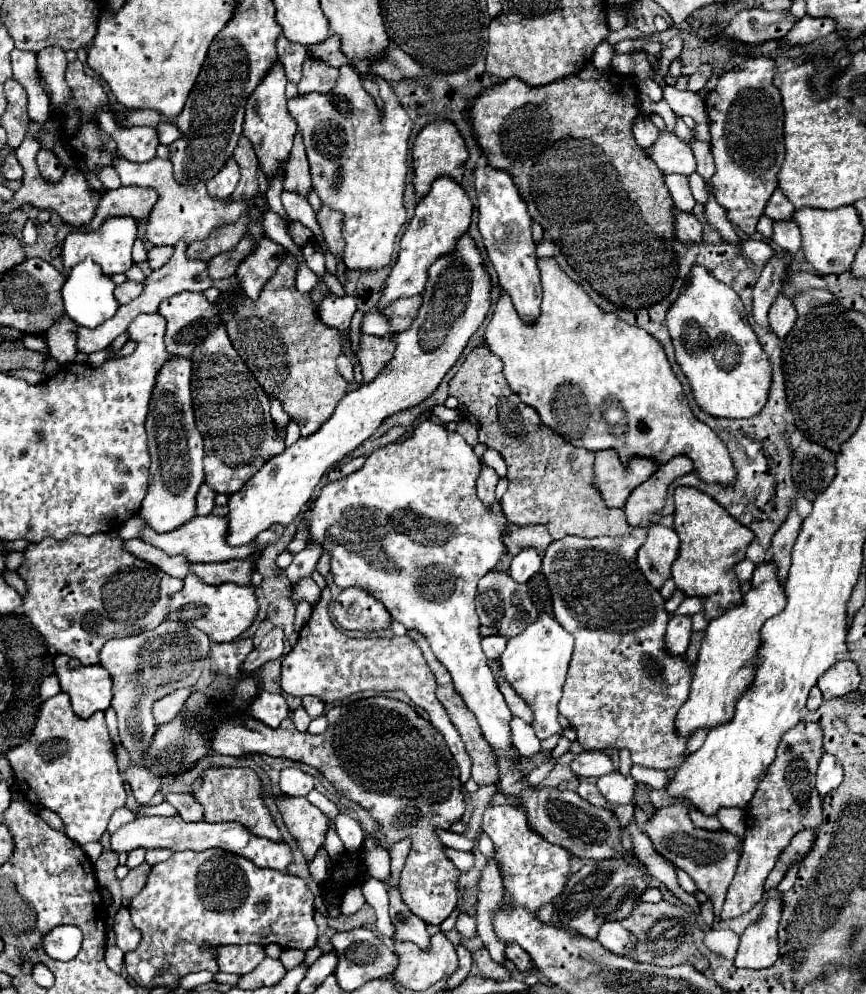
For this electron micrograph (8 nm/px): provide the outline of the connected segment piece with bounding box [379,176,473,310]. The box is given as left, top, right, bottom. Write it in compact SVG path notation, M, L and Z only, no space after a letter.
M439 176L431 190L421 198L417 204L415 216L411 218L405 234L401 236L401 246L399 246L399 256L397 262L387 278L383 296L379 300L379 310L383 310L391 300L399 296L411 296L411 294L423 294L425 284L427 284L427 270L429 266L443 254L451 252L455 248L455 240L467 232L471 224L471 214L473 214L473 204L467 196L467 192L449 176Z

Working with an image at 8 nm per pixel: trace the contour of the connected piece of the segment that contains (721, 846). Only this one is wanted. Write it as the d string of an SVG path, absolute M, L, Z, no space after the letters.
M671 804L671 806L657 808L651 814L651 818L647 820L647 824L643 826L643 832L651 838L655 850L661 856L665 856L677 868L685 870L695 880L699 890L705 892L707 898L711 900L715 916L719 916L719 910L725 900L725 892L735 876L735 868L737 868L737 862L741 856L741 850L739 850L741 844L737 842L737 838L727 830L709 832L709 830L695 828L689 818L687 804Z

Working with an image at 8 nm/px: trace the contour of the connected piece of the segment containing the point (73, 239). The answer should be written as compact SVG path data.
M109 218L109 220L105 220L105 224L99 230L89 232L89 234L71 232L65 238L63 252L61 252L63 270L65 270L65 274L69 274L75 264L83 262L85 258L91 258L95 264L101 266L103 274L107 274L107 276L125 274L133 266L131 246L133 246L135 238L137 238L137 222L133 218Z

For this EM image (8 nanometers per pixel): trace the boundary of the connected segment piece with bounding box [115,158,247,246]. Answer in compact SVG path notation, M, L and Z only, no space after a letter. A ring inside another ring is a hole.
M117 158L115 170L119 172L123 186L149 186L159 192L159 200L147 222L147 240L153 246L175 246L179 240L185 240L187 244L195 240L203 240L211 232L219 230L221 226L237 222L239 216L247 210L247 202L229 202L229 200L211 198L203 182L195 186L177 184L171 176L171 162L161 158L153 158L143 164Z

